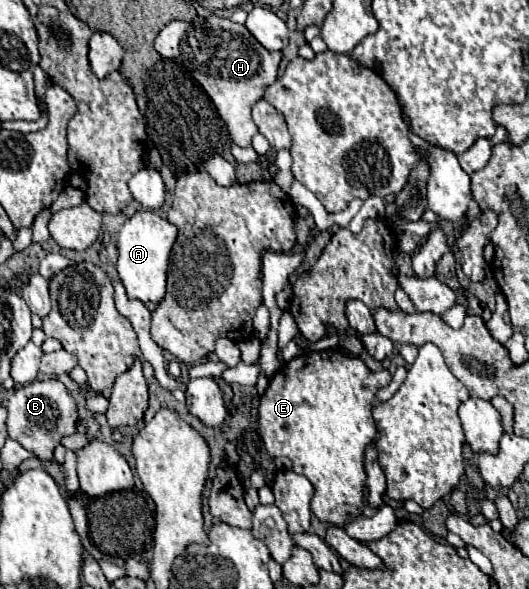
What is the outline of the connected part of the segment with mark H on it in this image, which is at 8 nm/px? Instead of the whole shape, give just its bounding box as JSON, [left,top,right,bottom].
[156,17,282,147]

